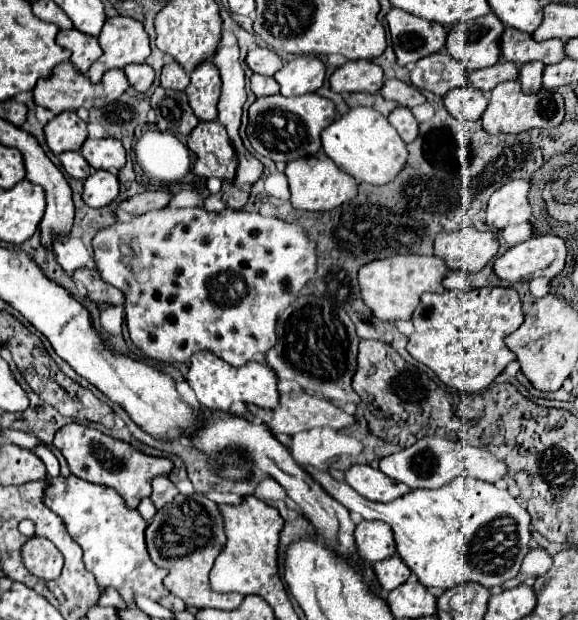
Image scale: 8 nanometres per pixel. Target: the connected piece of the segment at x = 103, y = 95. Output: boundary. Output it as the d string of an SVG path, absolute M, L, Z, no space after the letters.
M63 62L53 70L51 78L37 82L37 86L33 90L33 96L35 96L37 106L43 106L43 108L51 110L53 114L61 114L65 110L77 110L81 106L85 106L85 108L101 108L101 106L117 100L127 88L129 88L129 82L127 82L123 70L117 70L117 68L107 70L103 74L101 82L91 84L91 80L85 74L81 74L79 70L75 70L75 66L71 62Z

